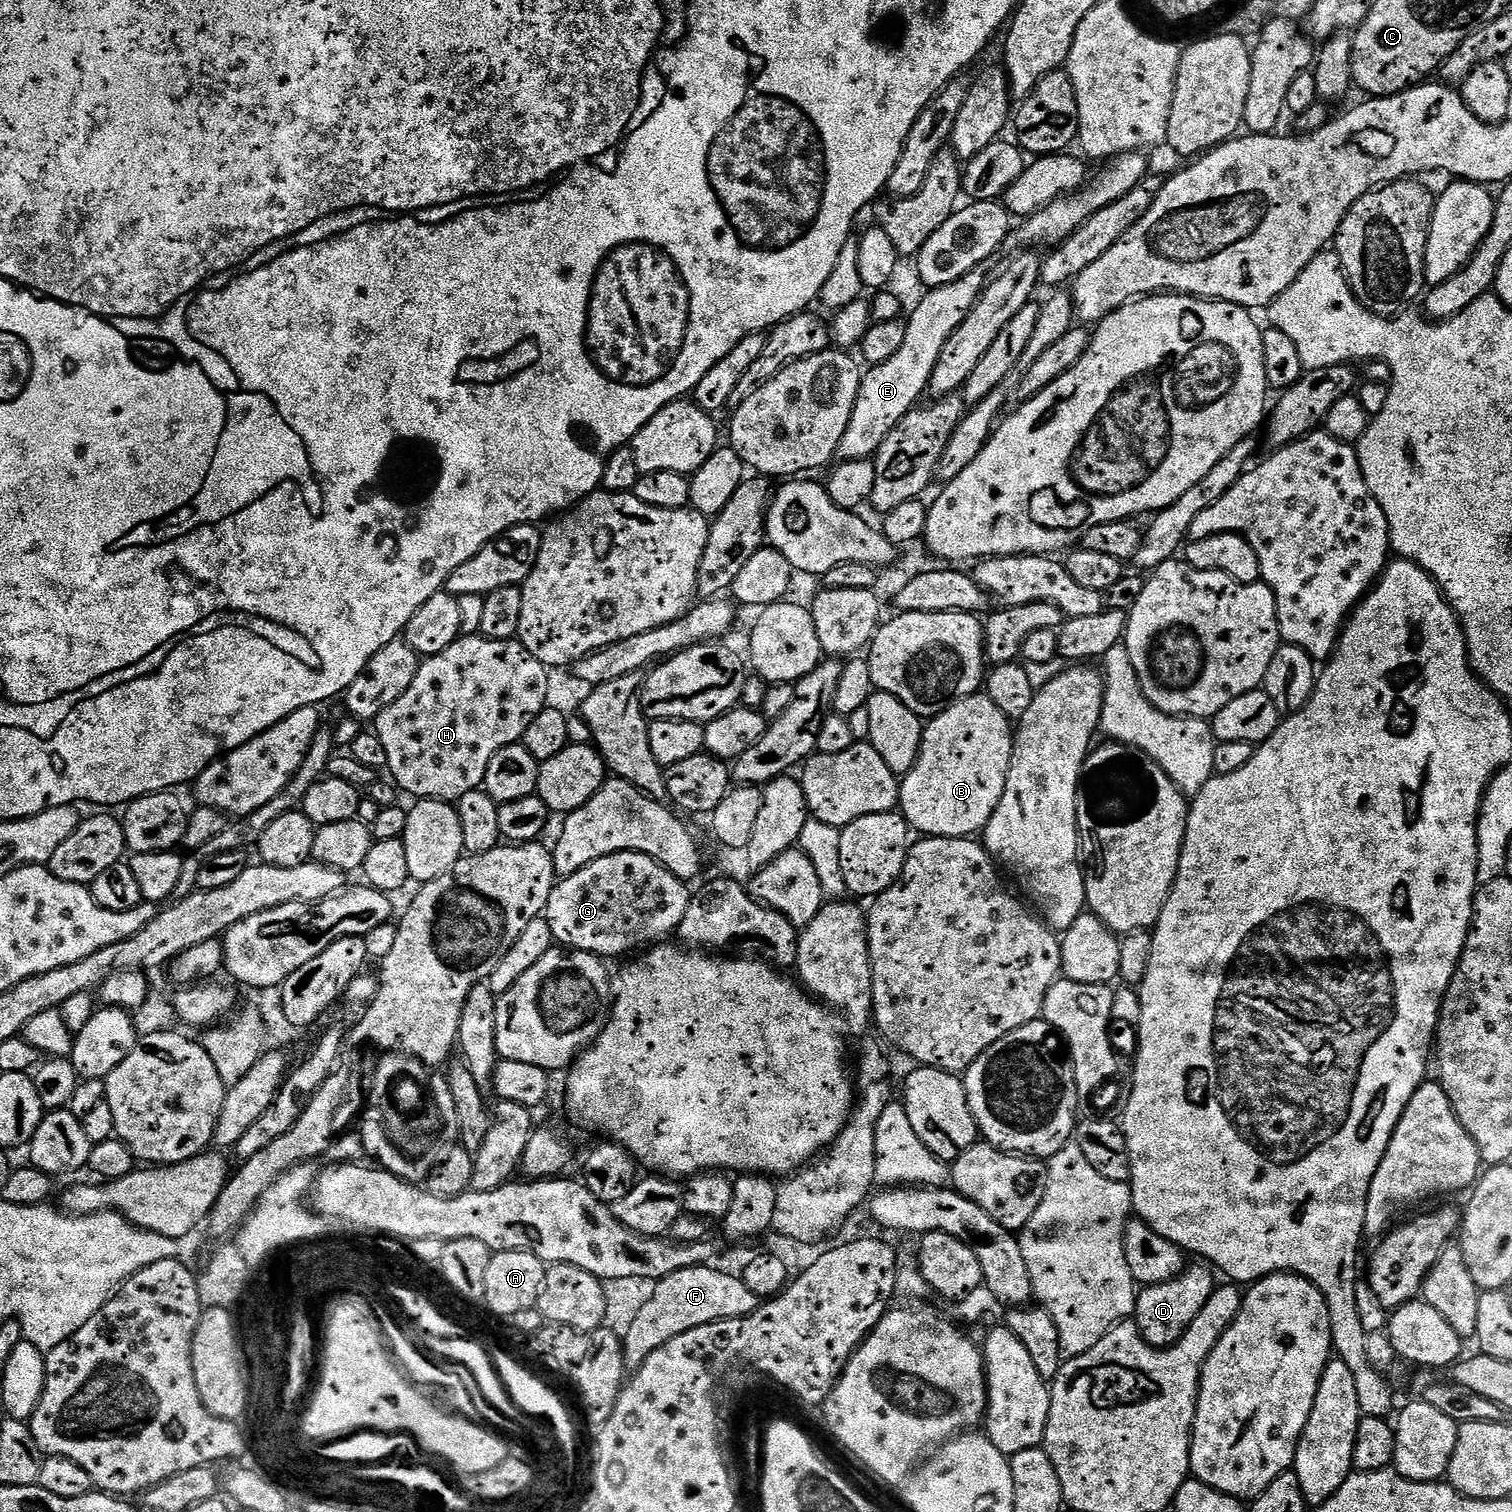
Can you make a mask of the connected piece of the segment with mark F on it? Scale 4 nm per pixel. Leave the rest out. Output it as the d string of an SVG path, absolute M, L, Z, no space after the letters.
M713 1265L687 1267L658 1281L652 1299L631 1315L626 1334L622 1336L621 1351L627 1371L640 1369L654 1350L678 1334L716 1321L748 1316L759 1307L760 1298L747 1289L743 1277L715 1268Z

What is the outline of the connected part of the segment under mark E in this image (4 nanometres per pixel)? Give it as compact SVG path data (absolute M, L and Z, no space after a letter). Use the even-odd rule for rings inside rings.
M984 266L976 267L957 281L927 289L925 296L917 302L916 309L907 313L906 339L898 354L886 362L871 365L868 372L861 375L858 398L850 414L850 426L846 426L842 442L838 442L837 461L869 459L870 453L875 454L882 442L886 442L886 434L890 434L890 430L902 422L904 415L921 403L920 395L928 392L928 383L942 346L946 346L950 334L966 322L970 310L984 293L990 279L990 272L986 269ZM864 448L869 448L869 452Z

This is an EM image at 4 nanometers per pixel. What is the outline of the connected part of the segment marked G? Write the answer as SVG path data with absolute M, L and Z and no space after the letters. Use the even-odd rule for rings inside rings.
M615 852L614 854L610 854L609 856L603 856L602 858L598 858L594 862L590 862L588 865L586 865L582 870L578 870L574 874L570 874L569 876L563 877L555 886L552 888L552 893L550 894L550 898L548 899L548 907L545 908L543 917L548 920L550 930L552 931L552 939L555 941L557 945L563 946L565 949L568 950L575 950L577 952L592 952L595 954L595 956L599 956L601 958L609 958L608 956L624 956L627 957L629 954L627 952L632 952L635 950L635 948L640 948L639 950L647 949L649 946L655 946L661 942L667 941L669 939L668 936L677 931L680 927L680 923L682 922L682 918L686 914L686 910L688 909L688 901L690 899L690 891L688 892L689 885L685 883L683 880L679 880L676 875L672 873L672 871L669 868L665 868L663 864L658 863L654 858L650 858L646 854L642 854L641 852Z

